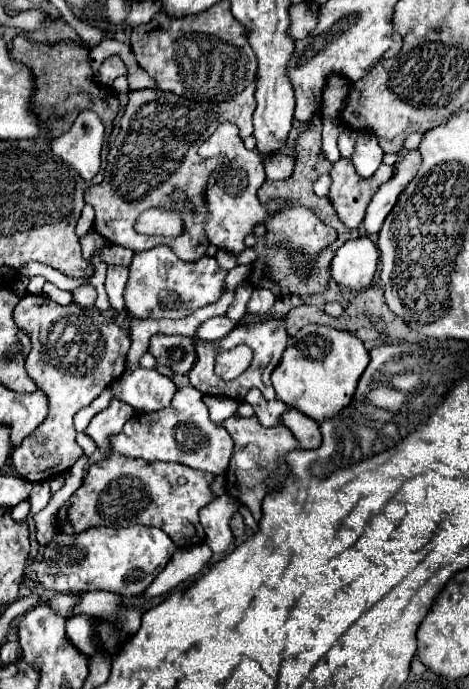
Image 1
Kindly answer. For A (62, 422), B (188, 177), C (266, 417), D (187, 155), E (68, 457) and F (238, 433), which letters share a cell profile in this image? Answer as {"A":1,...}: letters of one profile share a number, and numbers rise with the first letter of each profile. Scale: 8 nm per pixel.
{"A":1,"B":2,"C":3,"D":2,"E":1,"F":4}

